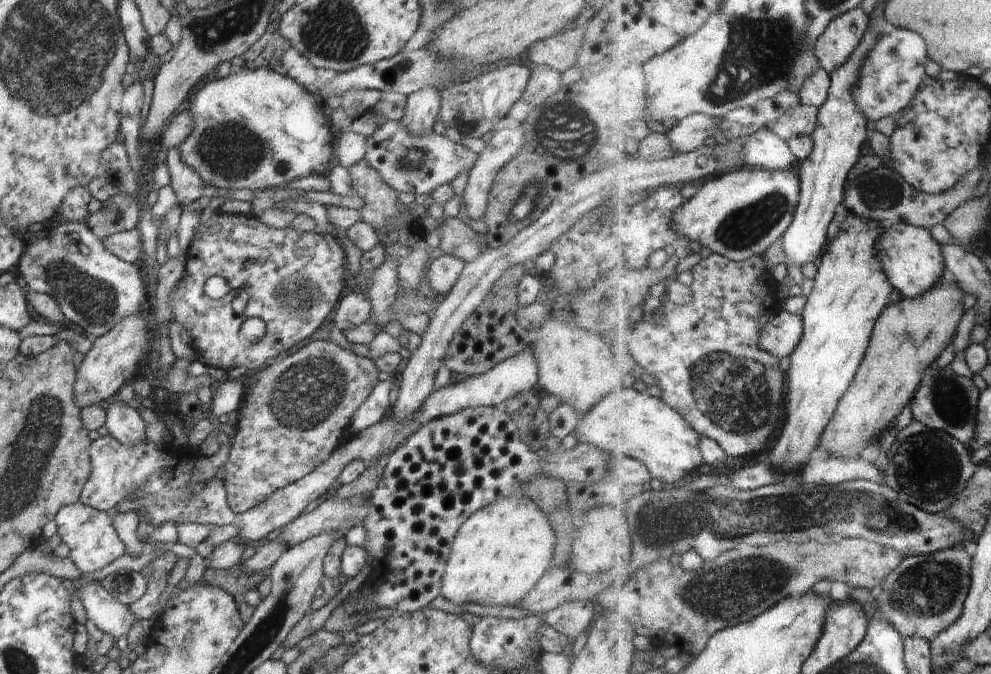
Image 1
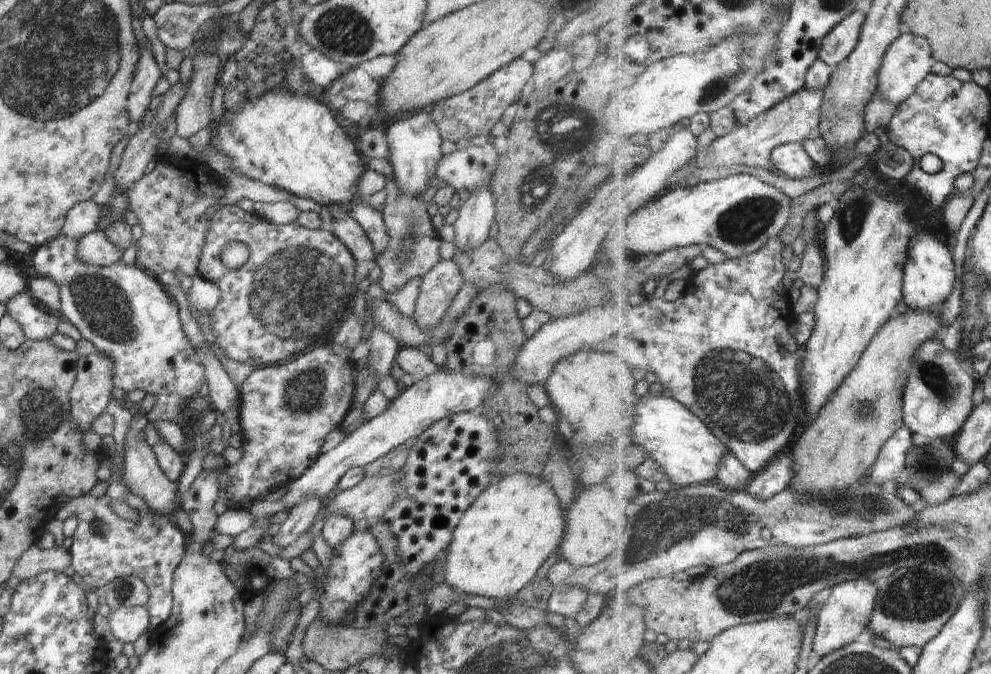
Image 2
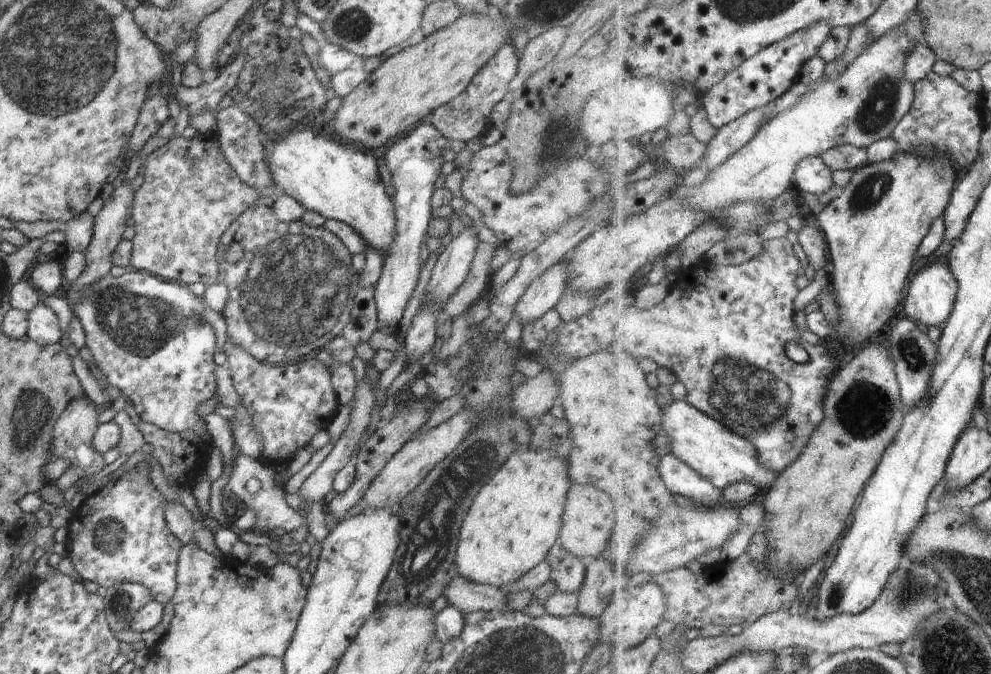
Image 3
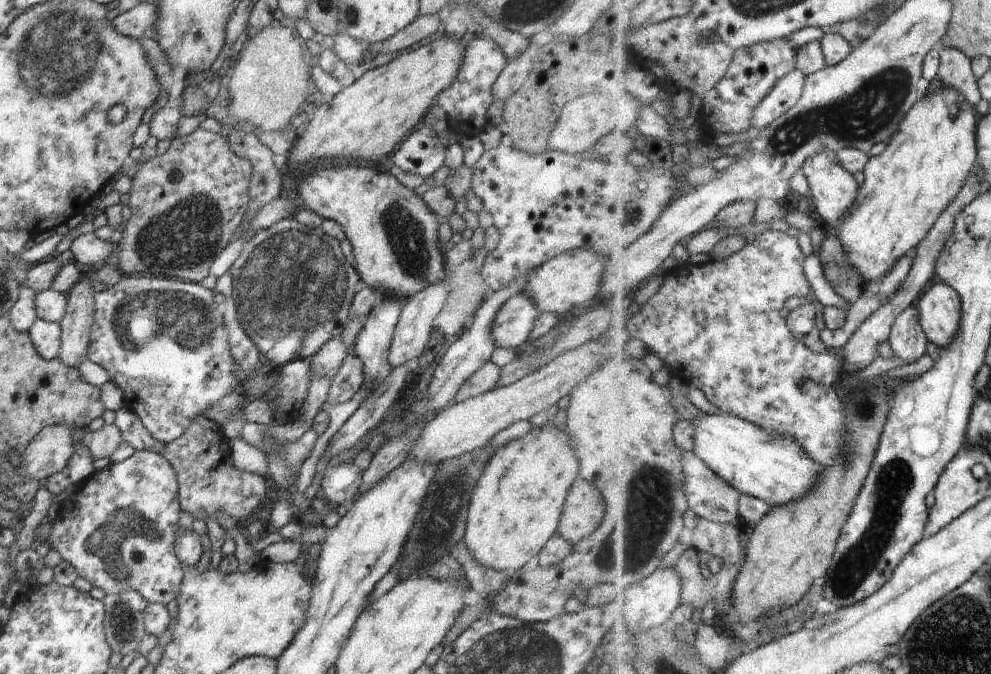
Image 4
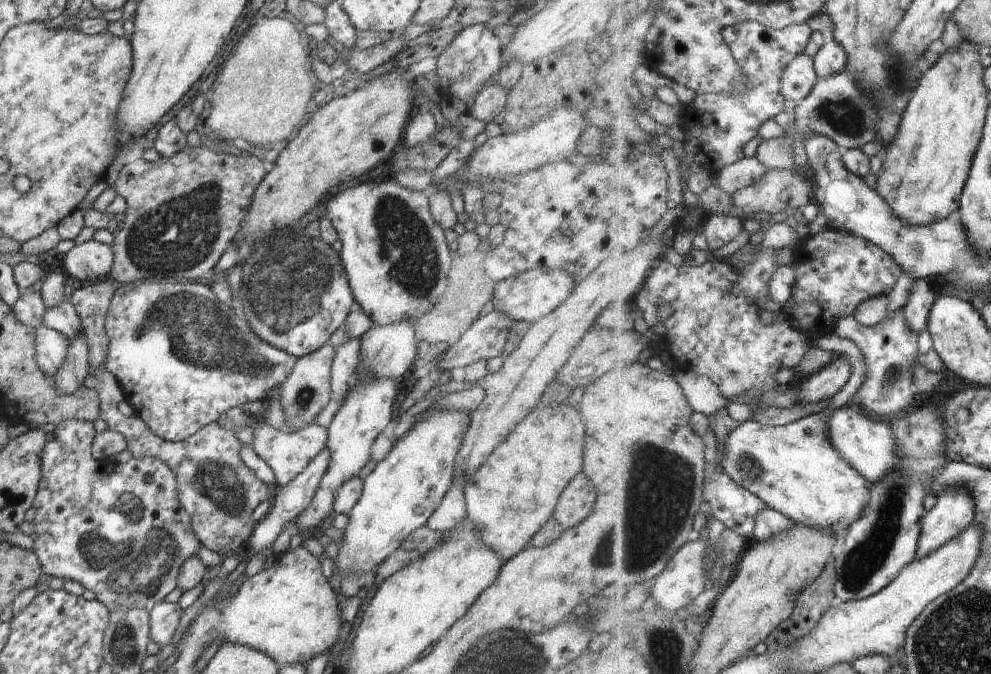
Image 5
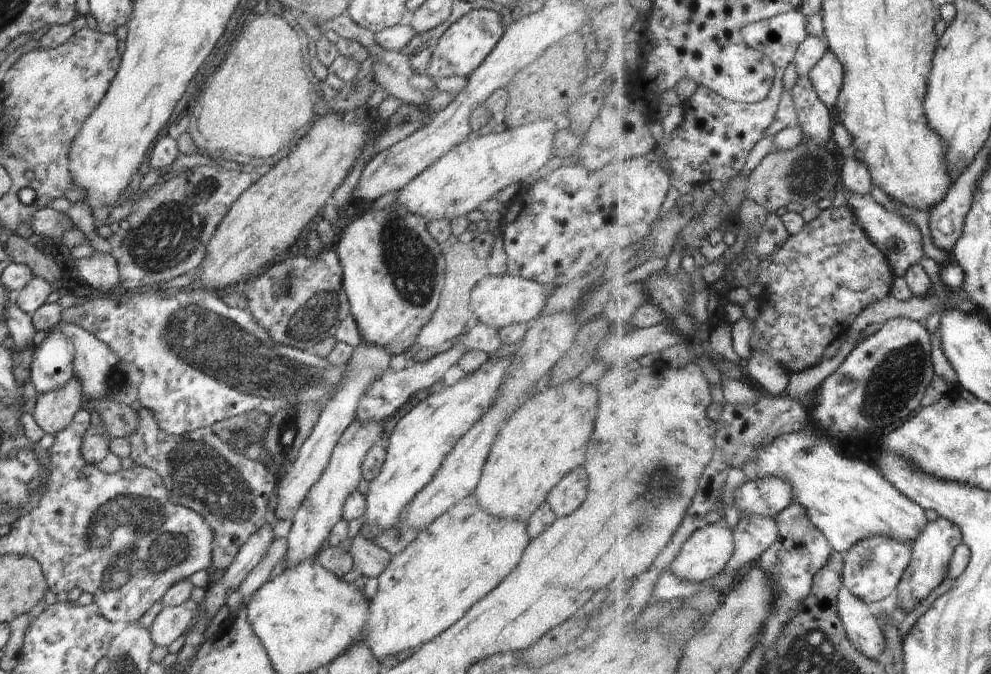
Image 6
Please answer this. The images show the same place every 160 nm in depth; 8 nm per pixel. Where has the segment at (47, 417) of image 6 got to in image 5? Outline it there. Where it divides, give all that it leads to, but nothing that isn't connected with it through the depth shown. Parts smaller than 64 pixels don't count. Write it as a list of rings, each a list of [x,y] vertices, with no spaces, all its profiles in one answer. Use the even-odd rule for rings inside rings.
[[[84,330],[74,339],[68,339],[66,360],[55,374],[55,389],[60,395],[74,395],[80,387],[84,387],[89,375],[89,348]]]

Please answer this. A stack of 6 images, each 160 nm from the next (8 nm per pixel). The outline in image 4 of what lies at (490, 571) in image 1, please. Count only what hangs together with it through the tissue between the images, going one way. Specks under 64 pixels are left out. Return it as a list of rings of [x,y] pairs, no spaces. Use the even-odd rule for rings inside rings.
[[[544,425],[543,427],[533,426],[527,434],[520,438],[511,440],[506,445],[498,447],[485,464],[482,474],[479,476],[479,479],[475,484],[475,489],[471,494],[468,506],[468,517],[463,538],[464,542],[466,542],[466,546],[468,546],[470,552],[472,552],[473,557],[488,568],[497,571],[505,570],[509,573],[517,573],[526,564],[526,562],[532,558],[532,556],[536,556],[536,554],[540,552],[540,548],[547,543],[546,540],[549,540],[550,536],[557,532],[566,495],[568,494],[572,483],[576,480],[576,476],[578,476],[579,472],[580,463],[576,458],[575,450],[572,450],[571,440],[567,432],[559,429],[556,425]]]

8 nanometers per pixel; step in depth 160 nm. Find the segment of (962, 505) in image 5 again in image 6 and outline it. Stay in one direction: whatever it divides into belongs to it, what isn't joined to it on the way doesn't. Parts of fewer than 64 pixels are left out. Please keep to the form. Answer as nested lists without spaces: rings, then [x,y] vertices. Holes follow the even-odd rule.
[[[940,517],[938,521],[933,521],[927,526],[919,540],[915,542],[911,565],[907,568],[907,572],[903,576],[903,580],[900,581],[897,590],[896,604],[902,610],[902,614],[908,614],[912,610],[916,610],[924,600],[928,600],[928,596],[934,594],[934,590],[944,580],[949,578],[955,552],[964,542],[962,529],[950,519]]]

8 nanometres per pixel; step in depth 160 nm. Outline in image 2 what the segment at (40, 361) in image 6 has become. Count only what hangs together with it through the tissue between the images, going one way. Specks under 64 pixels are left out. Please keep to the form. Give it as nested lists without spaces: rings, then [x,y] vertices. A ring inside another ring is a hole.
[[[28,292],[12,297],[5,306],[6,312],[18,322],[28,339],[48,339],[58,331],[58,315],[41,310]]]

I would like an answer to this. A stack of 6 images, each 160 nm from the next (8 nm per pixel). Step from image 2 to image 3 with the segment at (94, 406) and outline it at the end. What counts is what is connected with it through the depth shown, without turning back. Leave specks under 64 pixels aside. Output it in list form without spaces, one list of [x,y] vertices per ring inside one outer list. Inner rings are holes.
[[[85,395],[81,400],[68,403],[53,428],[50,452],[51,459],[77,460],[76,448],[80,444],[93,446],[98,423],[98,413]]]

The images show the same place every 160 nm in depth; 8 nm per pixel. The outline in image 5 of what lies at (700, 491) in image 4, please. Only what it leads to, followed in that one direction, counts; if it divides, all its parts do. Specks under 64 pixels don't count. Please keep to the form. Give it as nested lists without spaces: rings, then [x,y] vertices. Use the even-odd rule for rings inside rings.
[[[719,467],[706,480],[705,498],[713,516],[722,521],[727,529],[747,538],[749,543],[755,539],[758,517],[769,508],[760,496]]]

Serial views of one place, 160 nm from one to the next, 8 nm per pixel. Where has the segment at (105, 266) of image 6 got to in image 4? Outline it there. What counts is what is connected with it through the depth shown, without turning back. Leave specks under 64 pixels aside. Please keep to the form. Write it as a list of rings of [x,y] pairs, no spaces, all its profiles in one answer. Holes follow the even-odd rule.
[[[85,233],[72,241],[73,261],[81,269],[96,269],[115,252],[116,244],[99,239],[94,233]]]

